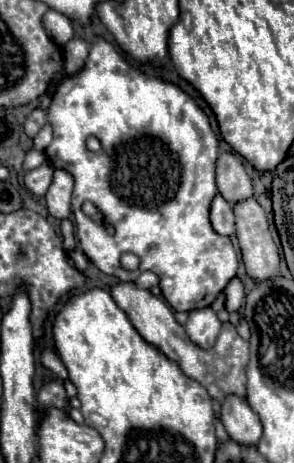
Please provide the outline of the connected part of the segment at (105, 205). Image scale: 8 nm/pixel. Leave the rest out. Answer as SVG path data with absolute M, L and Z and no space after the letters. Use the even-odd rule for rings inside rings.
M94 37L84 67L78 73L68 75L56 87L50 109L34 109L28 115L24 123L26 135L34 137L44 123L50 123L54 129L54 139L46 147L46 157L54 167L68 171L76 181L72 211L80 247L88 259L100 271L114 275L120 281L130 281L134 271L122 269L120 257L124 253L134 253L140 257L138 271L154 271L160 277L162 295L174 311L210 307L228 281L236 277L238 257L230 237L218 235L208 217L212 197L218 191L214 179L218 139L204 109L196 105L196 101L178 85L132 67L112 43L104 37ZM90 135L100 141L100 151L88 151L84 141ZM84 201L92 201L108 217L108 221L116 227L114 235L106 235L100 225L82 213Z

